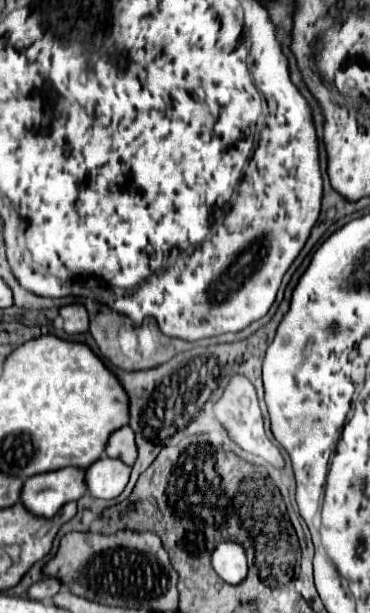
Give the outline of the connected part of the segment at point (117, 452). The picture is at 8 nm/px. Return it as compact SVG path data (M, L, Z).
M122 426L120 430L112 432L106 444L106 456L118 458L124 464L132 466L136 460L136 444L134 444L134 432L130 426Z

